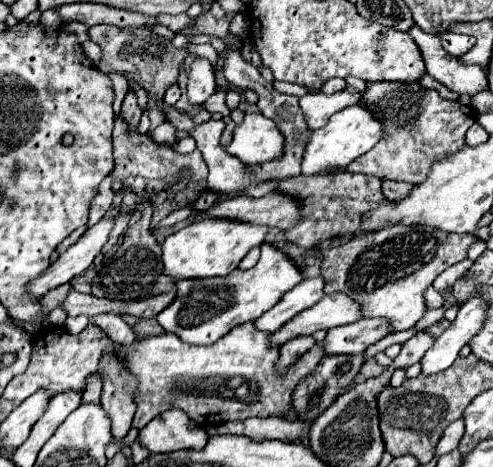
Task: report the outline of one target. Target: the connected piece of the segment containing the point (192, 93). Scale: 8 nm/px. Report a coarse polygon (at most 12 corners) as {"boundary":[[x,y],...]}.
{"boundary":[[208,60],[190,66],[187,96],[200,106],[214,94],[216,82]]}

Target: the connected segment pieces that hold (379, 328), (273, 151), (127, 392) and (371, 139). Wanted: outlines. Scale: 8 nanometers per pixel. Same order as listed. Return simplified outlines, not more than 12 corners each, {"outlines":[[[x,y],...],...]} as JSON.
{"outlines":[[[384,318],[330,328],[324,354],[358,354],[386,334]],[[260,112],[246,114],[224,148],[244,164],[280,158],[284,138]],[[104,354],[102,408],[112,436],[124,438],[136,410],[136,380]],[[360,104],[310,134],[302,174],[346,168],[382,138]]]}

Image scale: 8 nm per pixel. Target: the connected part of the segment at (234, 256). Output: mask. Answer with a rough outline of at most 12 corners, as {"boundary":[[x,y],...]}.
{"boundary":[[202,220],[162,244],[174,282],[228,276],[268,226]]}

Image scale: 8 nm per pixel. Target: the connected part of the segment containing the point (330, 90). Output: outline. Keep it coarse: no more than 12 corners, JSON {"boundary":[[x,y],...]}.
{"boundary":[[330,78],[322,84],[324,94],[342,92],[344,78]]}

